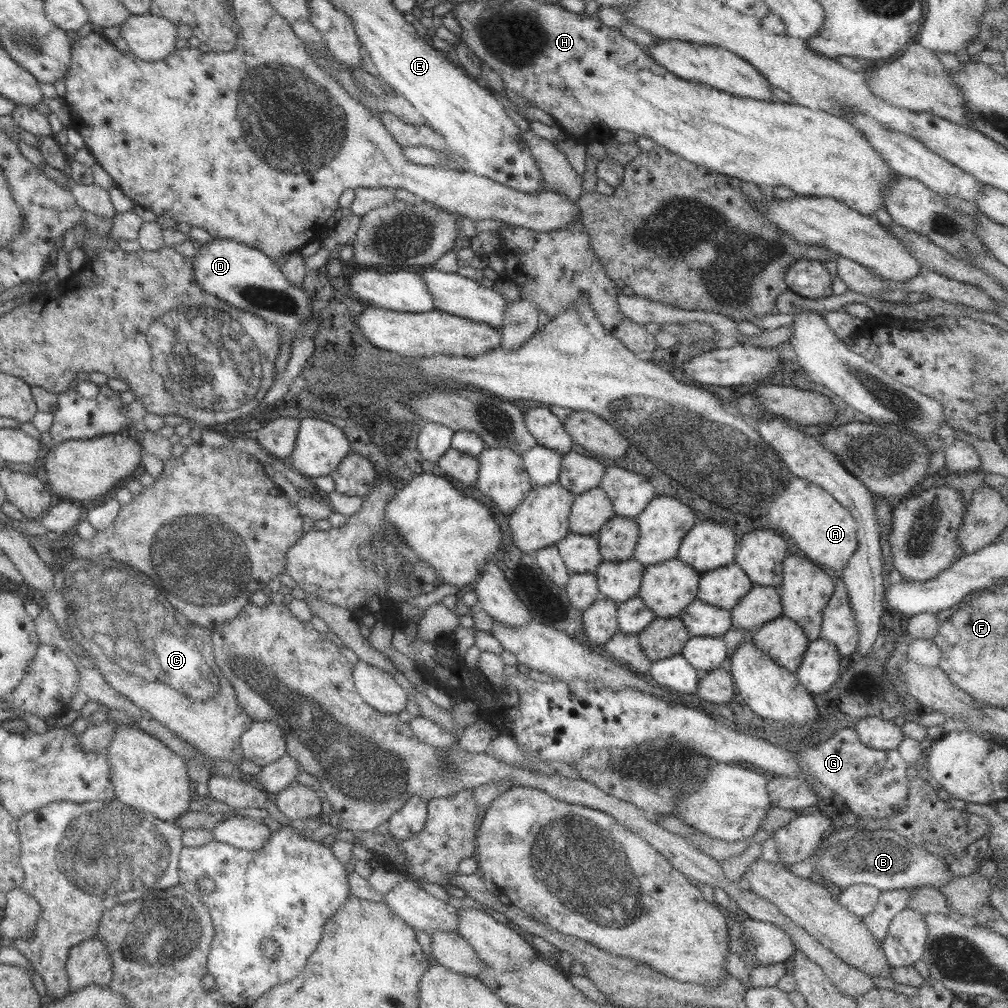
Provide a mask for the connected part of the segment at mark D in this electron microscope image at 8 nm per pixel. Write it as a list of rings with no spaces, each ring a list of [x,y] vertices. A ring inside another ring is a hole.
[[[213,238],[208,243],[198,244],[198,254],[192,258],[192,261],[194,261],[194,278],[198,286],[202,287],[204,291],[216,295],[219,299],[236,308],[250,311],[256,316],[262,316],[266,322],[282,328],[284,340],[282,347],[280,347],[280,354],[276,359],[276,374],[274,374],[274,380],[278,380],[278,375],[286,369],[290,360],[294,334],[302,328],[302,324],[306,324],[312,318],[312,304],[310,302],[312,302],[313,297],[304,292],[301,286],[290,283],[286,279],[286,275],[280,271],[280,265],[276,261],[267,257],[257,248],[252,248],[250,245],[242,244],[236,240]]]

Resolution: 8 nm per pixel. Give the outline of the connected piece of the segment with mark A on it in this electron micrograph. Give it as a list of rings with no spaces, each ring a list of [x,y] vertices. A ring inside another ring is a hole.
[[[791,478],[782,496],[770,504],[766,518],[776,530],[780,530],[780,534],[786,534],[794,540],[803,557],[836,572],[846,567],[858,547],[857,520],[850,510],[822,487],[804,478]]]

